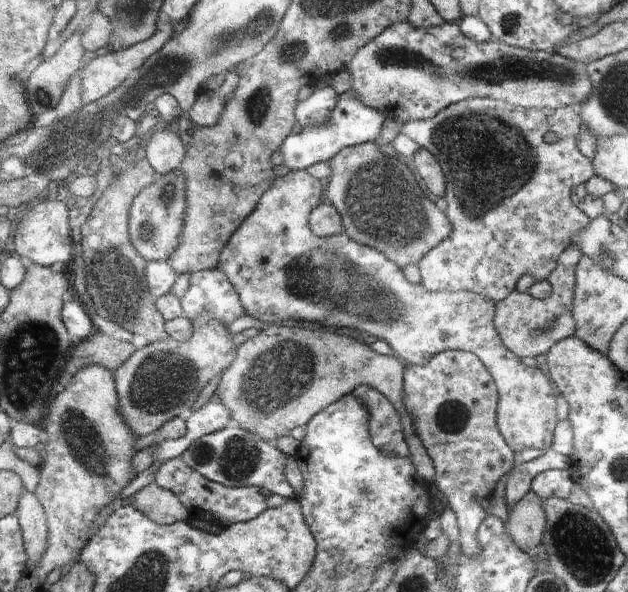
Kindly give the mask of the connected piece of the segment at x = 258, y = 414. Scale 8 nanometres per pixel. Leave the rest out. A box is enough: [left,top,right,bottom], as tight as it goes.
[215,323,435,483]

